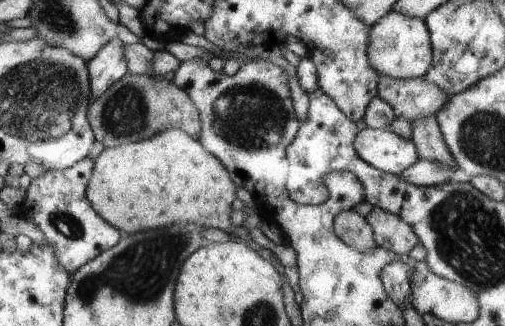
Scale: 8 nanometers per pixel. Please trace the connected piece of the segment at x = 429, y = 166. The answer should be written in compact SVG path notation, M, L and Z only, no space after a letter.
M418 160L406 170L402 170L398 174L398 178L402 182L414 184L414 186L430 187L449 182L454 174L454 170L450 170L448 166L444 166L440 162L436 164L436 162L428 162L428 160Z

